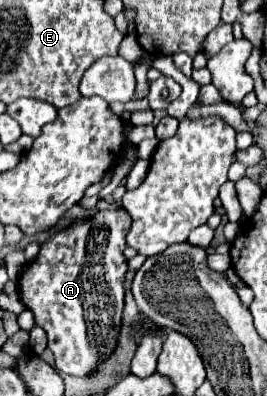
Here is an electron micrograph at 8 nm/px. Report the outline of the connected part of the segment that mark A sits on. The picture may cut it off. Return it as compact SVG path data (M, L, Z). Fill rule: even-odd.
M102 210L90 220L60 230L42 244L36 260L28 264L20 276L20 298L26 308L32 310L36 326L48 334L48 348L54 352L56 370L60 372L88 376L116 348L124 308L124 276L128 270L128 262L122 254L126 248L128 222L132 220L126 210Z

